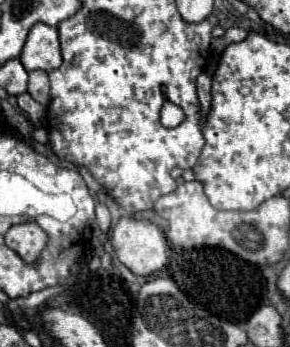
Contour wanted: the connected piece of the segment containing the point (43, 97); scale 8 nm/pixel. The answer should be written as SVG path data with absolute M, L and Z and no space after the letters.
M32 71L32 73L30 73L28 93L30 93L40 105L48 105L48 101L50 101L50 85L48 85L48 73L46 73L46 71Z

